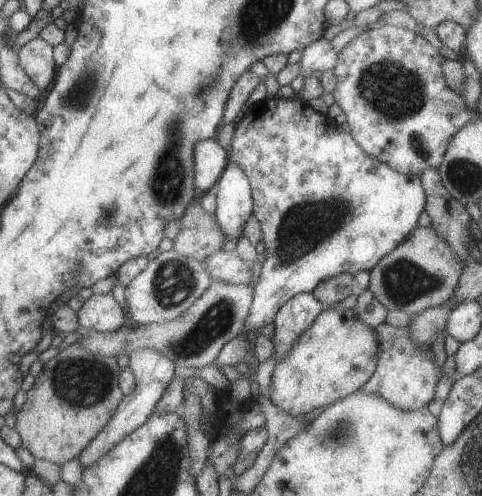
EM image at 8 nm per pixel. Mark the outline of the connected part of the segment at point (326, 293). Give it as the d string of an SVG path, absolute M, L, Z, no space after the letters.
M343 273L321 281L312 292L325 308L336 306L350 294L357 293L357 282L352 274Z

